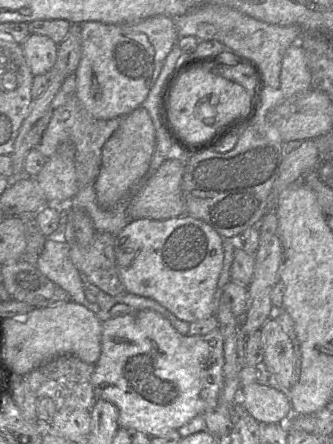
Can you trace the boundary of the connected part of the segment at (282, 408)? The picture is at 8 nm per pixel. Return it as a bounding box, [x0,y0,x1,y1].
[238,382,293,424]

